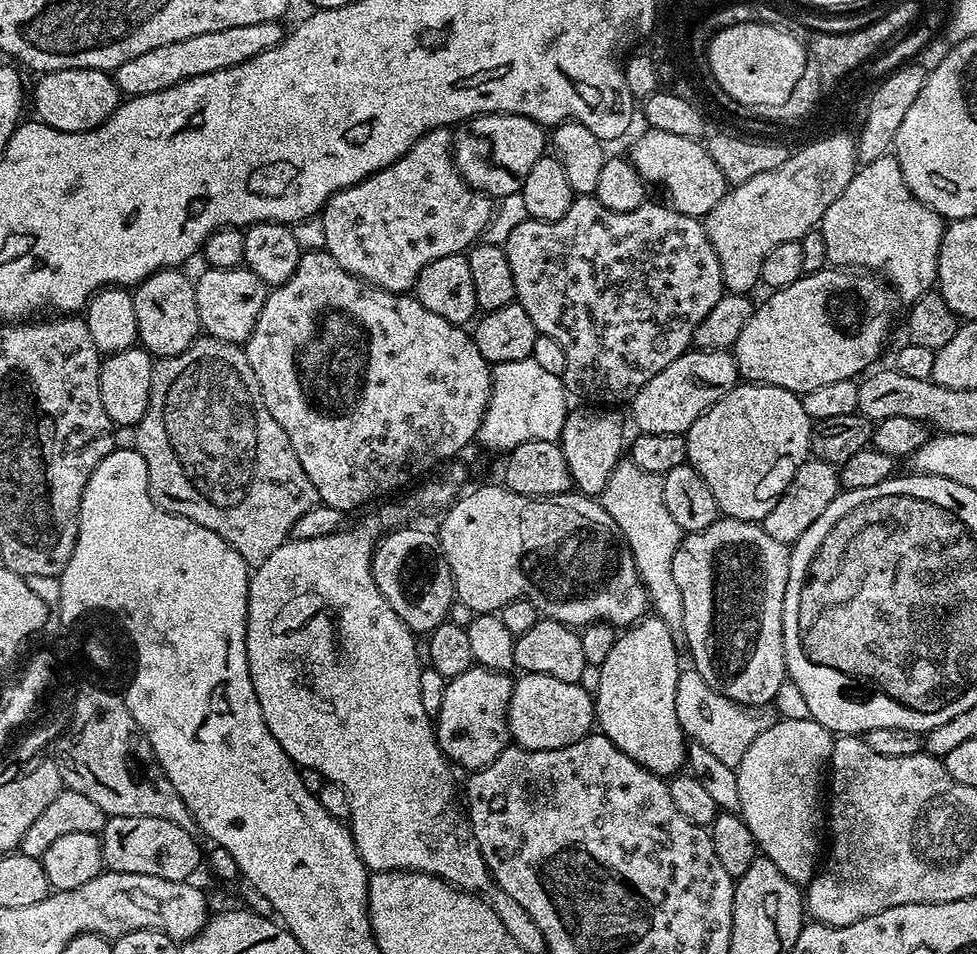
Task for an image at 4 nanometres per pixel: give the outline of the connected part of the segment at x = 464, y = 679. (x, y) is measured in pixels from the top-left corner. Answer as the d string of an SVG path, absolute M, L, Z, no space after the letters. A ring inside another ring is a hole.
M479 666L470 667L445 683L434 727L436 741L453 765L461 764L467 770L484 768L509 747L508 703L513 683L513 677L507 671Z

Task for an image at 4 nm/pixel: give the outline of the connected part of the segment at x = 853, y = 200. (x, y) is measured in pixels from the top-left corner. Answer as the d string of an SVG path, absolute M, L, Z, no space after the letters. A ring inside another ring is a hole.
M889 154L857 167L846 190L842 190L842 194L838 194L838 198L834 198L834 202L830 202L830 206L824 211L818 231L826 242L829 265L845 270L867 270L869 273L879 274L891 285L895 295L899 299L901 296L905 305L911 306L918 298L933 291L937 283L938 254L945 227L945 221L936 212L932 212L913 198L908 187L904 185L902 170L895 155Z

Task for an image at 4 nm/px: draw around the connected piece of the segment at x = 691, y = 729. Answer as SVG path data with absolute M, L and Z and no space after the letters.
M684 670L678 678L676 709L680 729L689 741L706 746L706 750L710 750L710 754L714 754L718 762L735 769L740 767L746 747L746 736L744 740L746 712L741 705L726 699L722 693L714 691L706 682L706 678L702 678L702 674L694 670Z

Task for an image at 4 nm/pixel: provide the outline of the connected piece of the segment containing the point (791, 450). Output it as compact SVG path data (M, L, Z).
M740 382L688 427L687 463L702 474L702 482L710 486L710 494L714 494L714 502L725 517L762 522L766 514L774 510L797 470L809 459L813 423L806 414L803 399L797 393L773 384Z

